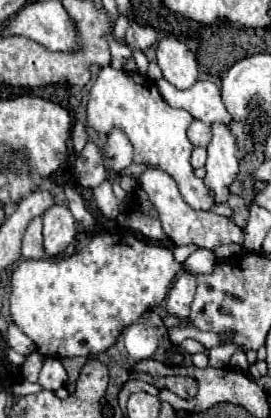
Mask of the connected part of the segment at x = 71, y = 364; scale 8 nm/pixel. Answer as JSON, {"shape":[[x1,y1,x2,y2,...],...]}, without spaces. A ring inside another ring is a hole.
{"shape":[[62,358,60,362,62,362,62,366,64,366,66,372,68,372,68,384,66,384,66,390,68,390,68,392,74,392,76,378,78,378,78,370,80,370,78,358]]}

